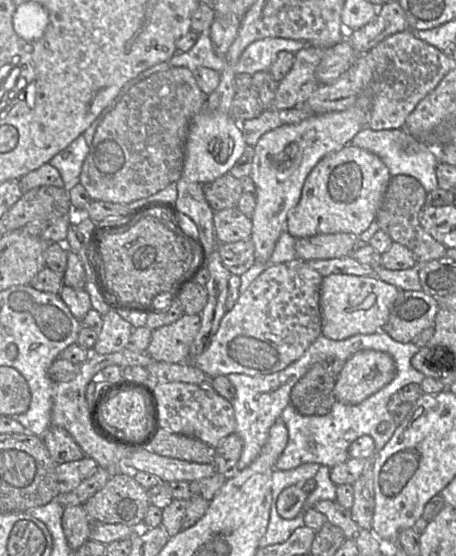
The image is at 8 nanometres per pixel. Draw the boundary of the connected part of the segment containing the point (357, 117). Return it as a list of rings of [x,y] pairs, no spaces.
[[[362,94],[354,105],[343,111],[314,114],[297,124],[275,128],[260,137],[254,146],[250,177],[255,184],[256,206],[251,217],[251,240],[255,247],[255,261],[269,262],[277,240],[286,228],[287,215],[299,202],[304,182],[315,165],[326,155],[341,150],[367,126],[371,108],[370,94]]]

